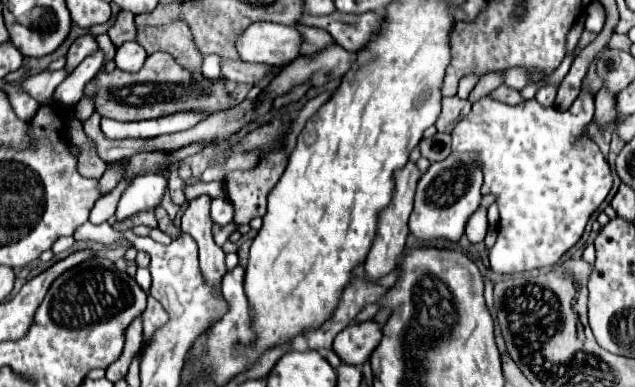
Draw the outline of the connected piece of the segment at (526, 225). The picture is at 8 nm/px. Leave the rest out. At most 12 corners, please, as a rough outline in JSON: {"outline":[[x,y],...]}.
{"outline":[[483,97],[455,125],[501,219],[491,271],[551,267],[613,187],[569,111]]}

